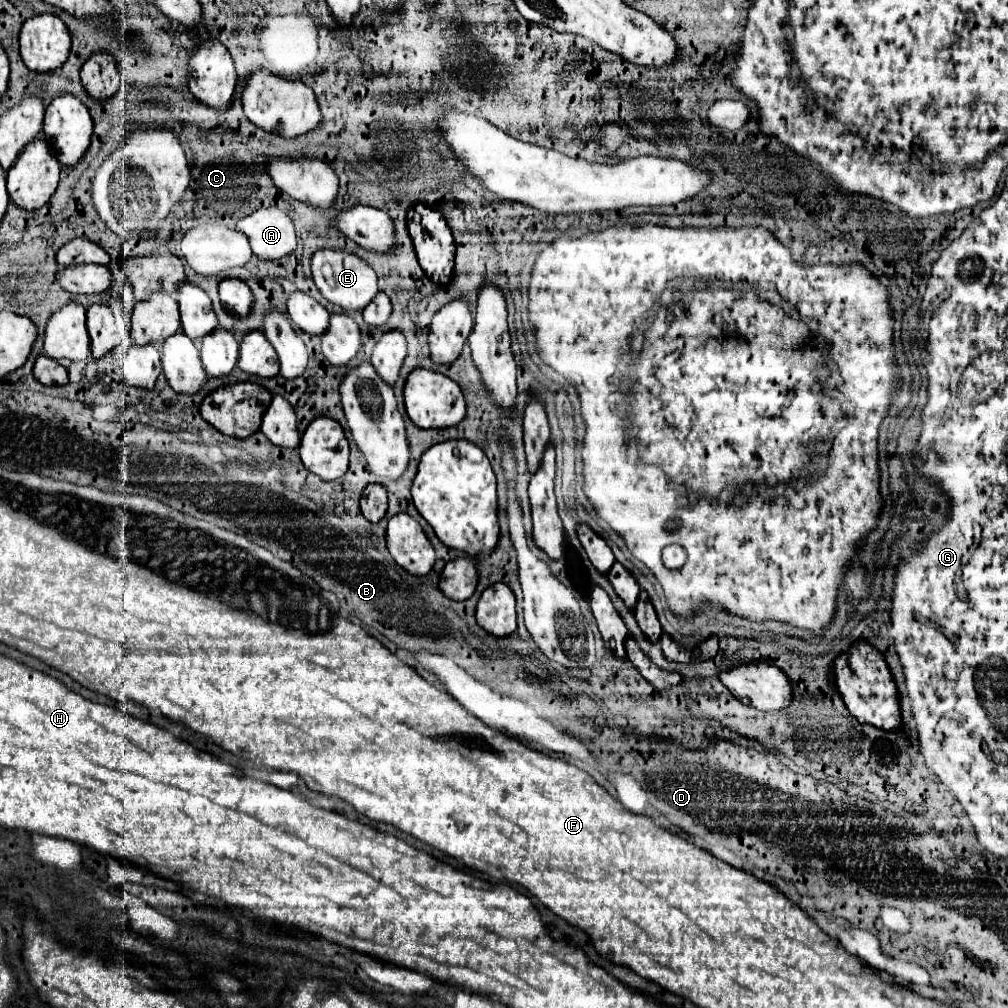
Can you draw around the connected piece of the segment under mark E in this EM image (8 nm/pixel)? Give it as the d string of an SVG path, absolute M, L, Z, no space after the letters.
M321 249L313 253L311 259L311 271L313 271L313 281L321 295L333 303L339 305L341 309L357 309L361 311L379 291L377 287L377 275L375 271L357 255L337 251L337 249Z

